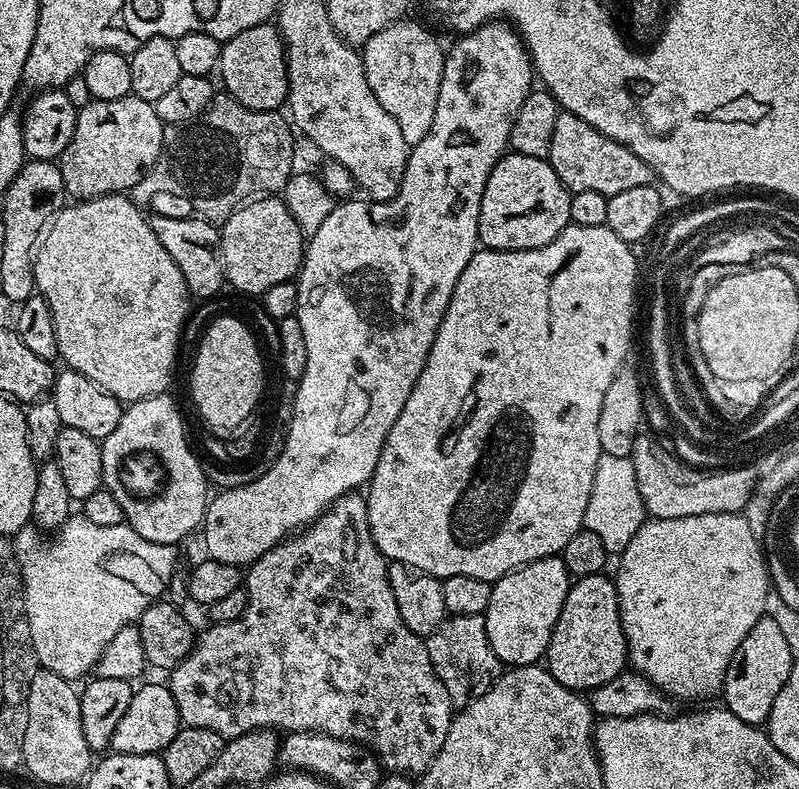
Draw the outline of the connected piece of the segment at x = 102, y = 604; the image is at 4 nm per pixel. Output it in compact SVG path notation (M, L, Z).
M82 514L69 516L61 528L55 529L53 540L44 541L35 527L15 533L16 560L24 588L24 608L32 646L39 663L54 674L73 682L93 671L110 638L128 624L136 624L140 615L165 595L164 587L172 576L177 549L142 538L127 522L118 526L94 526Z

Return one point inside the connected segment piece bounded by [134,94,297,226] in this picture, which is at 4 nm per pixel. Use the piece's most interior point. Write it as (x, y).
(258, 147)

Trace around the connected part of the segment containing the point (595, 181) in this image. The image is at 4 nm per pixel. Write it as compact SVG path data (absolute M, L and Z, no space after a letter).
M561 111L558 122L554 122L554 138L550 138L546 159L571 193L598 190L598 194L609 197L633 186L646 186L654 180L652 168L646 166L638 154L631 152L626 145L614 142L614 138L606 138L606 134L594 130L590 122L582 122L582 118L565 111Z

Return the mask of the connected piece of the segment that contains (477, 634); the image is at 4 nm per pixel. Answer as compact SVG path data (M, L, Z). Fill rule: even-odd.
M449 615L427 636L426 643L434 674L446 686L446 694L450 694L450 702L457 709L486 694L502 671L498 654L494 654L494 646L490 646L486 634L484 616Z

